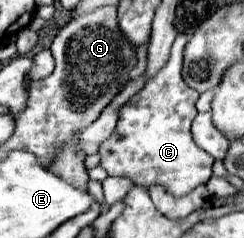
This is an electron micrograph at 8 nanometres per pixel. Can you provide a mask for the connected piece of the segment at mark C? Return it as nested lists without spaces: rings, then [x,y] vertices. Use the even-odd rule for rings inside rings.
[[[180,33],[176,37],[176,41],[172,45],[172,51],[170,51],[168,63],[150,81],[146,81],[142,91],[138,91],[126,105],[122,105],[118,109],[116,129],[98,149],[100,165],[108,171],[108,175],[126,177],[134,185],[144,185],[144,187],[162,185],[174,197],[184,197],[192,189],[196,189],[198,185],[206,183],[210,179],[210,175],[212,175],[212,163],[214,163],[214,159],[206,151],[196,147],[196,143],[192,141],[192,133],[190,133],[190,125],[192,125],[192,121],[194,121],[194,117],[198,113],[196,111],[198,93],[194,89],[190,89],[182,79],[182,51],[184,51],[186,41],[188,41],[186,33]]]

